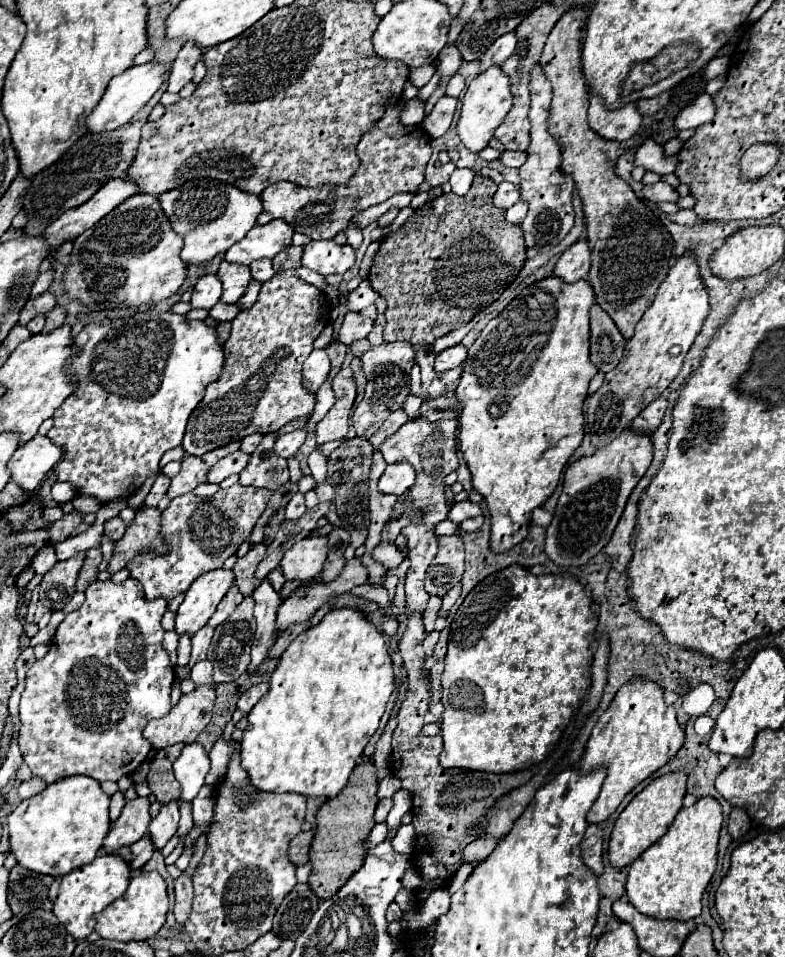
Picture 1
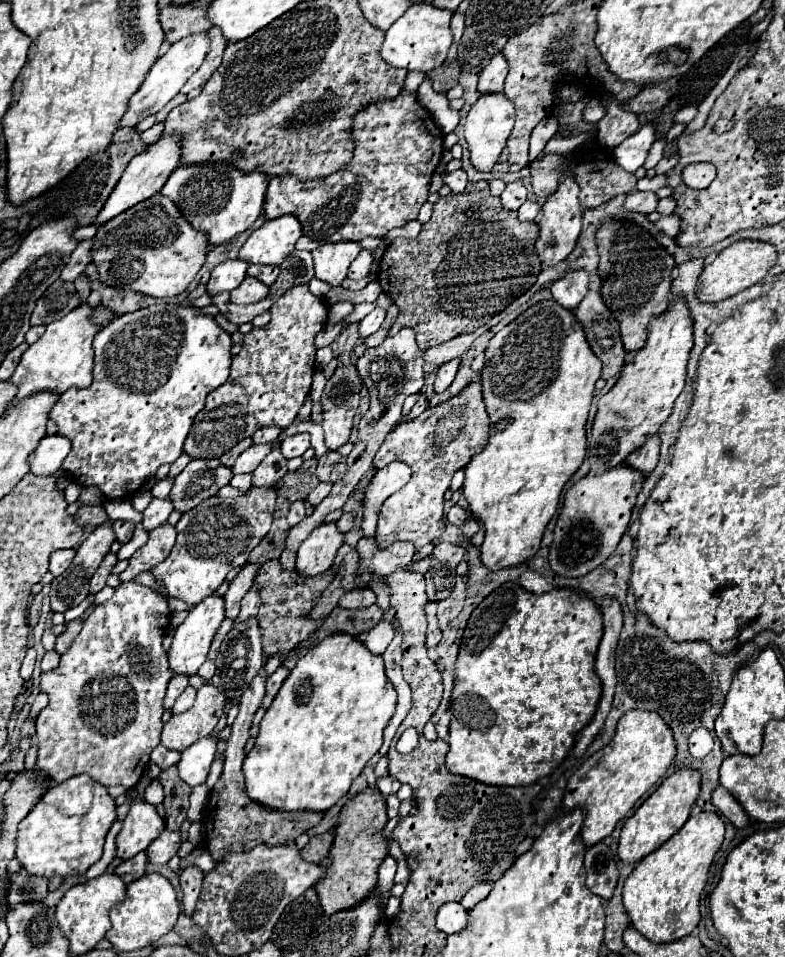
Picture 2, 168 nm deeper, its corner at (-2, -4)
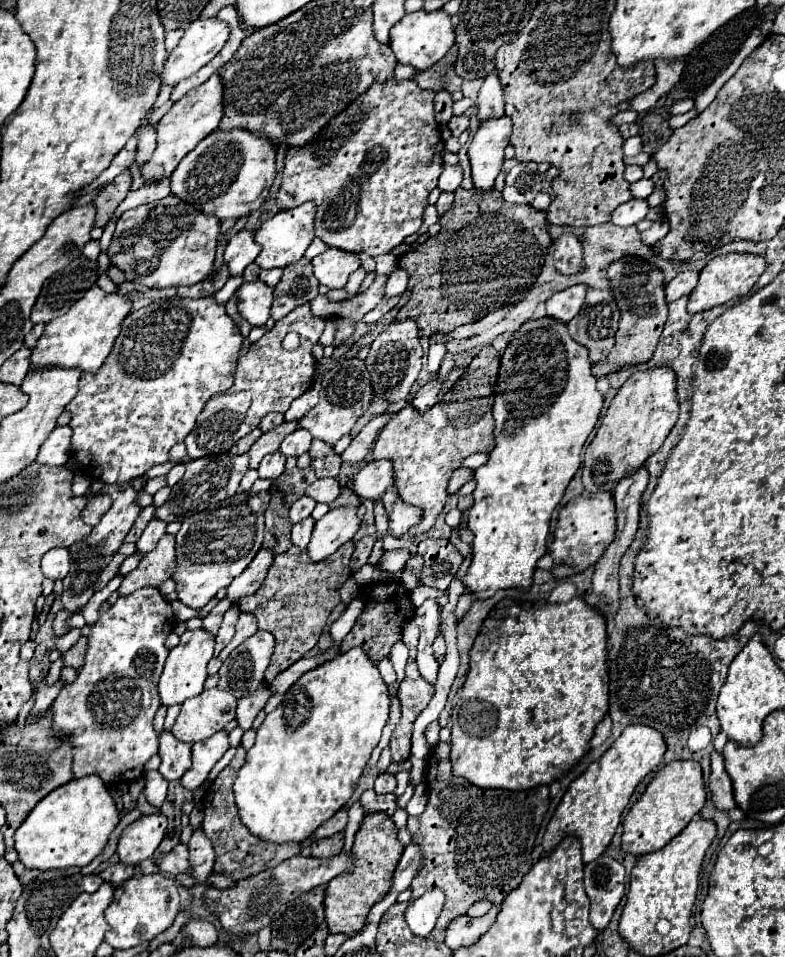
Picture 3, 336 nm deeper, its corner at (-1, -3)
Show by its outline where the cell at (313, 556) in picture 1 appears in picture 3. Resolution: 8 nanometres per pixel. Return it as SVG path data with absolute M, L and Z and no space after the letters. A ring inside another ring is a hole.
M339 506L331 508L321 520L315 522L313 538L307 546L309 556L319 562L331 556L341 544L351 540L361 526L361 518L357 516L355 506Z

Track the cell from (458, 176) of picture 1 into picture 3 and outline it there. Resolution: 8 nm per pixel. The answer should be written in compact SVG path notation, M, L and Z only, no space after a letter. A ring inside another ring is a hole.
M455 164L455 166L443 166L443 174L439 176L439 190L441 192L455 192L461 184L461 166Z

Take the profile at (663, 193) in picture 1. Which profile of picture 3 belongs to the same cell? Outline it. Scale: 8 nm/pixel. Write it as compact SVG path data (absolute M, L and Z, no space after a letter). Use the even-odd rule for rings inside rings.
M629 200L615 208L615 212L611 214L611 222L615 226L633 226L639 220L643 220L647 212L649 212L647 200Z

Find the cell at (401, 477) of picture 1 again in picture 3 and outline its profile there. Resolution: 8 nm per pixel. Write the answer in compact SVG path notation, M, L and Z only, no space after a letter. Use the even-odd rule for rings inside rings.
M389 460L367 462L351 480L353 492L365 500L379 500L393 484L393 464Z

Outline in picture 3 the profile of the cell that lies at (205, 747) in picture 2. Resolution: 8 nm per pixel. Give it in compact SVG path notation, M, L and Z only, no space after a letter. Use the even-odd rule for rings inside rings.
M217 732L211 738L193 744L193 766L181 778L183 786L187 790L191 790L191 792L197 786L201 786L207 780L211 768L217 764L217 760L227 752L227 748L229 748L229 736L227 736L227 732Z

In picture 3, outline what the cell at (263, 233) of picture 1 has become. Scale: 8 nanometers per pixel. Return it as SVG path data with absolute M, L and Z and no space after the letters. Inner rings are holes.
M305 202L299 208L281 210L273 218L265 220L255 234L257 244L263 248L261 254L255 258L255 264L263 266L263 268L285 268L285 266L297 262L305 254L311 240L315 238L315 222L313 222L315 210L317 210L315 202Z

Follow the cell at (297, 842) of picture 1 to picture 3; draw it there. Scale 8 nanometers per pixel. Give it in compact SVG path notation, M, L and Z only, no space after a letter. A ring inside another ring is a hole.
M337 832L329 838L321 838L321 840L315 840L311 844L311 854L317 856L317 858L331 858L331 856L337 856L341 850L343 850L343 840L345 840L345 832Z

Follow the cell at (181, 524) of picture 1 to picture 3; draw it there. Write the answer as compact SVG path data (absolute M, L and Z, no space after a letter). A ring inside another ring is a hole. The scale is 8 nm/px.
M241 492L225 498L213 506L213 510L191 514L183 520L175 544L177 568L173 572L173 582L177 586L177 596L183 604L199 610L203 608L221 588L227 588L233 578L237 578L255 558L263 544L265 532L265 508L267 494Z

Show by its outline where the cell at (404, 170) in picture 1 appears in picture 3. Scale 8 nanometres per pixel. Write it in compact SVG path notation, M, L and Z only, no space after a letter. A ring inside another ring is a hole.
M415 80L375 82L361 98L353 100L309 146L287 150L283 184L279 188L277 204L281 210L295 208L307 200L317 204L315 236L327 246L345 252L365 252L369 256L389 254L403 238L417 234L423 224L423 208L429 192L437 186L443 170L441 130L433 114L433 90L423 90Z

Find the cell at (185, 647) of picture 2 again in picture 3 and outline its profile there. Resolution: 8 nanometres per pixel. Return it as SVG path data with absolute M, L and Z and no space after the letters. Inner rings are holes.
M203 628L201 630L187 630L181 636L181 644L169 652L169 658L165 662L165 670L159 680L161 706L169 708L173 704L183 704L185 700L203 692L203 682L207 680L207 662L213 658L213 646L215 646L215 636L207 634Z

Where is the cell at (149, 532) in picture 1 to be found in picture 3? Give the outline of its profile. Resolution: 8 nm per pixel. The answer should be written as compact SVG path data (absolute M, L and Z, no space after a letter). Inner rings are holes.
M165 534L159 540L157 548L151 554L145 554L145 558L141 558L139 566L123 578L123 582L119 586L119 596L133 594L135 590L141 590L145 586L159 588L165 580L169 580L173 576L175 568L177 568L175 536Z

